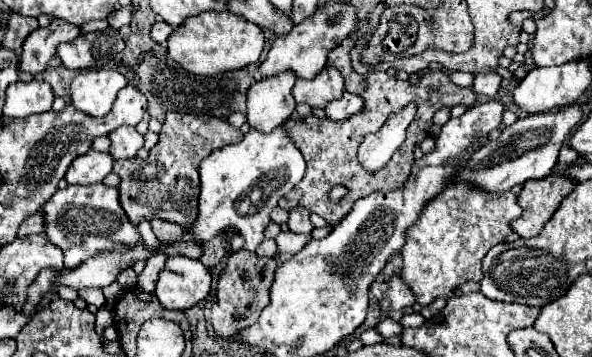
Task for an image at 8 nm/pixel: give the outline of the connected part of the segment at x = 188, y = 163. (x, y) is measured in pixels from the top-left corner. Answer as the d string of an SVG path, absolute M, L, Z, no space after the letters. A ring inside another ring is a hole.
M168 113L166 121L160 131L160 141L150 149L148 159L130 159L130 161L114 161L114 173L120 175L120 203L130 217L134 225L140 221L152 221L162 219L170 223L182 225L184 231L190 231L194 227L194 219L198 215L198 193L200 193L200 179L198 179L198 165L204 157L208 157L214 149L220 149L224 145L232 145L242 141L242 131L232 127L226 119L220 117L200 117L198 123L192 123L188 113Z

